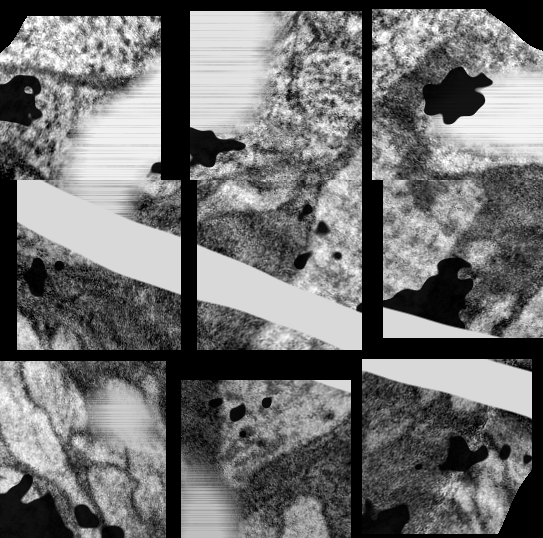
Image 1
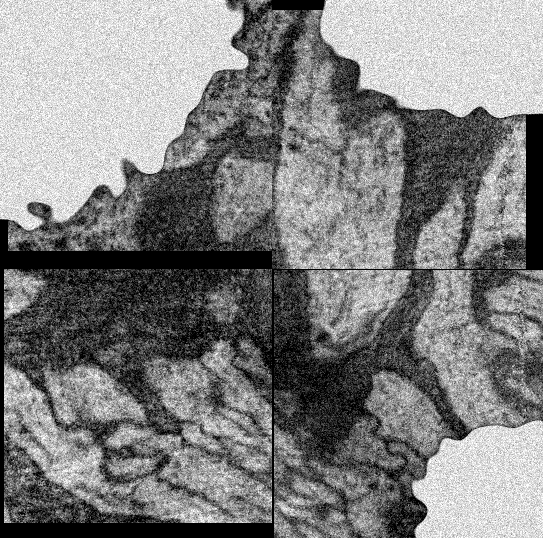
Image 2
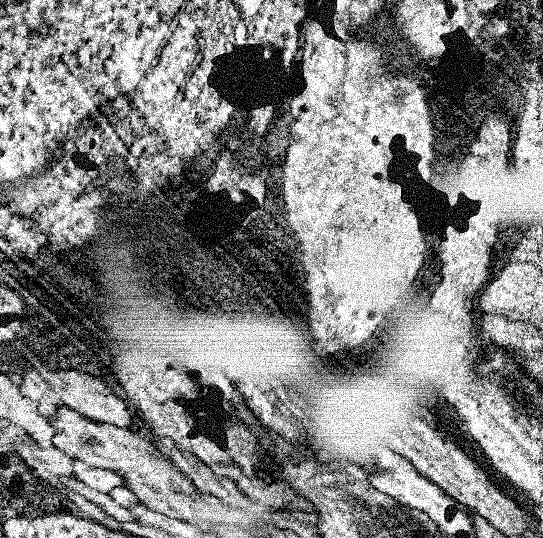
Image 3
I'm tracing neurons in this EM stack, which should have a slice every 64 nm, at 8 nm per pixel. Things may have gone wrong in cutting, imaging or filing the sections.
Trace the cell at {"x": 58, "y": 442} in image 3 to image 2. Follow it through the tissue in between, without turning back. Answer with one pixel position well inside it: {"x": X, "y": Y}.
{"x": 187, "y": 467}

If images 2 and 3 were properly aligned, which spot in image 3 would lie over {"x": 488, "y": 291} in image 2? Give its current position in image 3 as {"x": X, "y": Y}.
{"x": 500, "y": 288}

